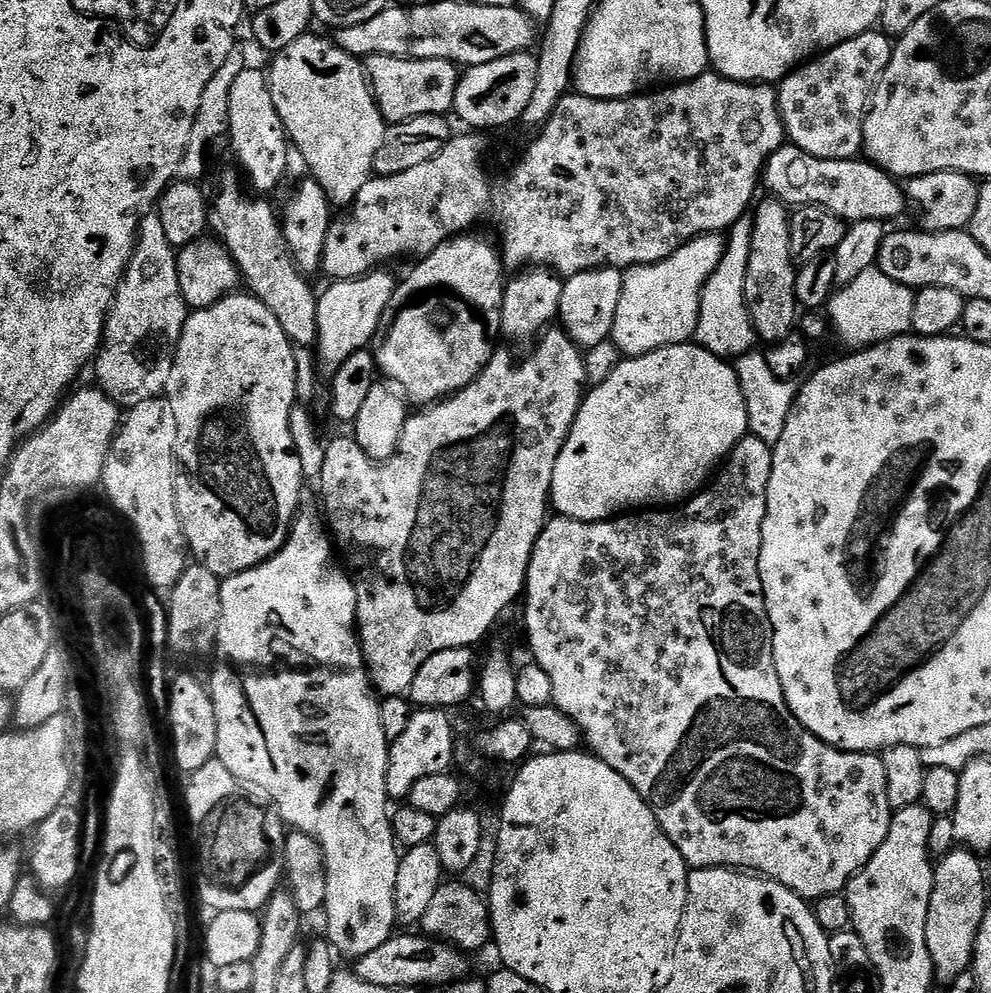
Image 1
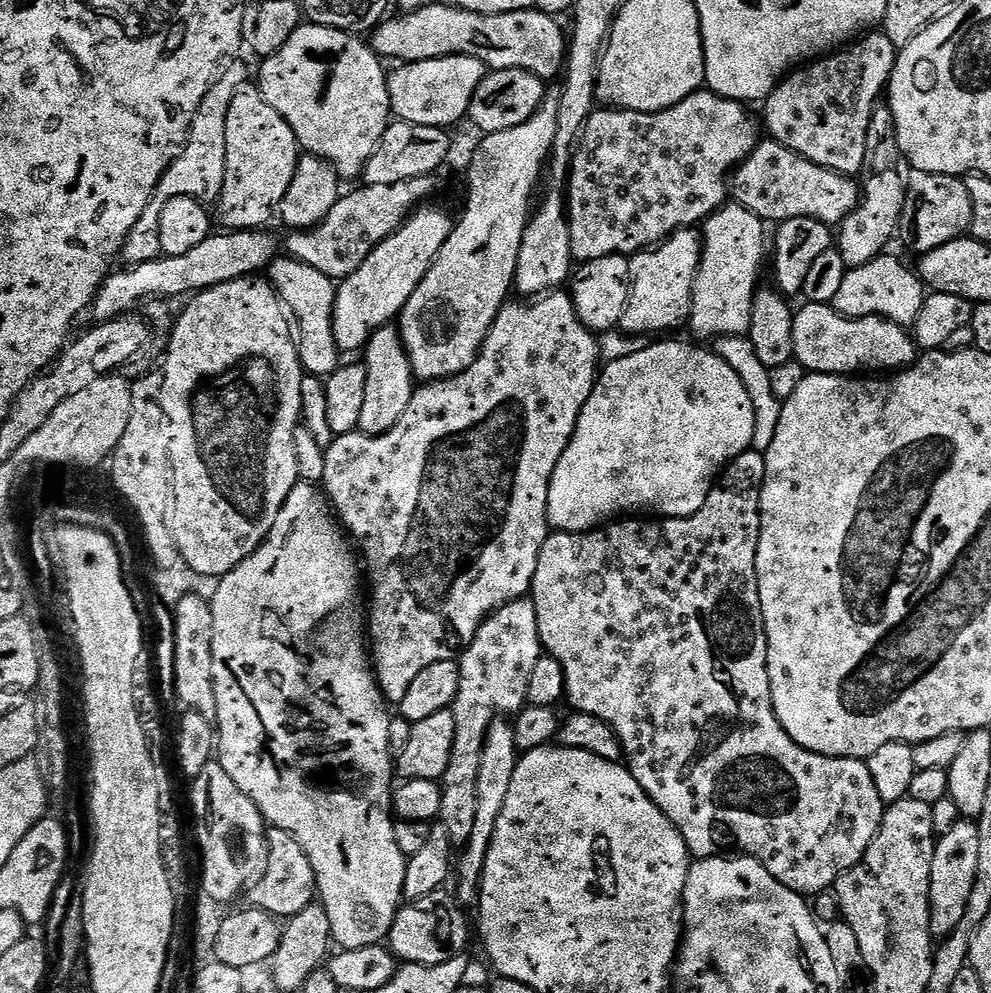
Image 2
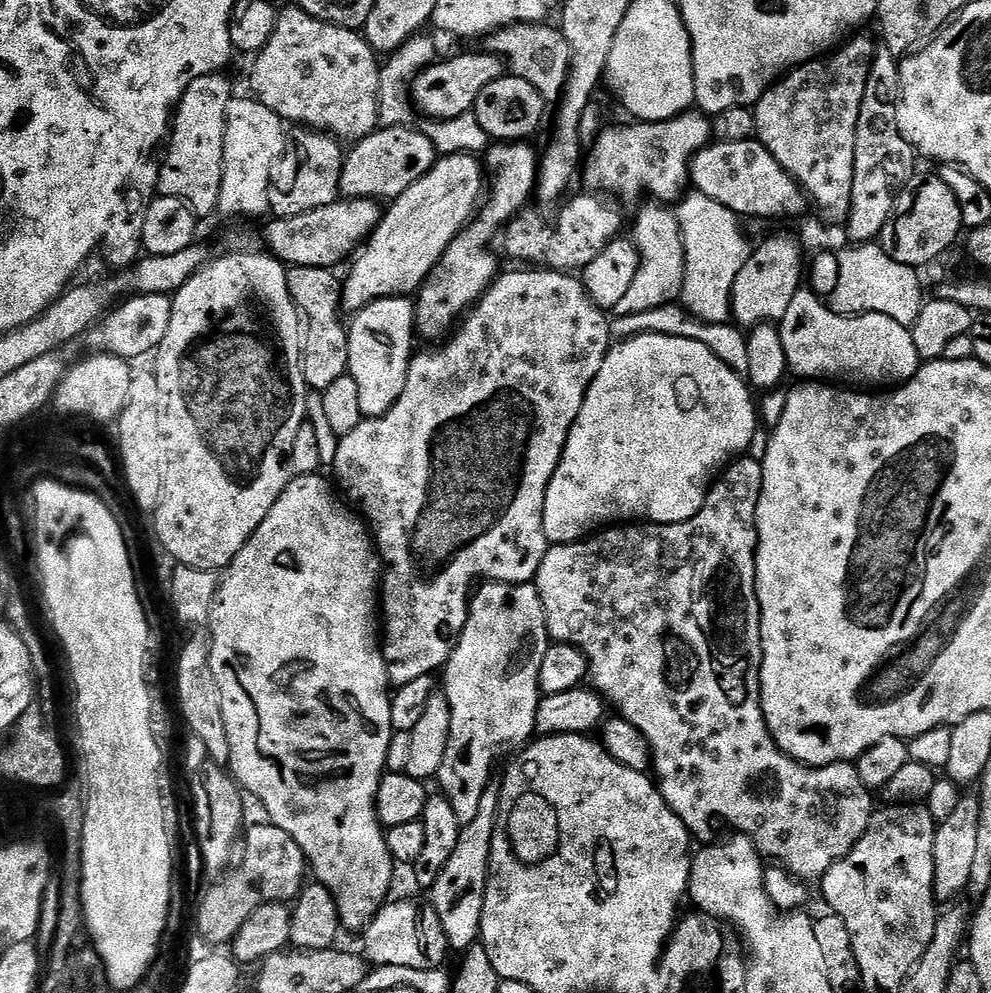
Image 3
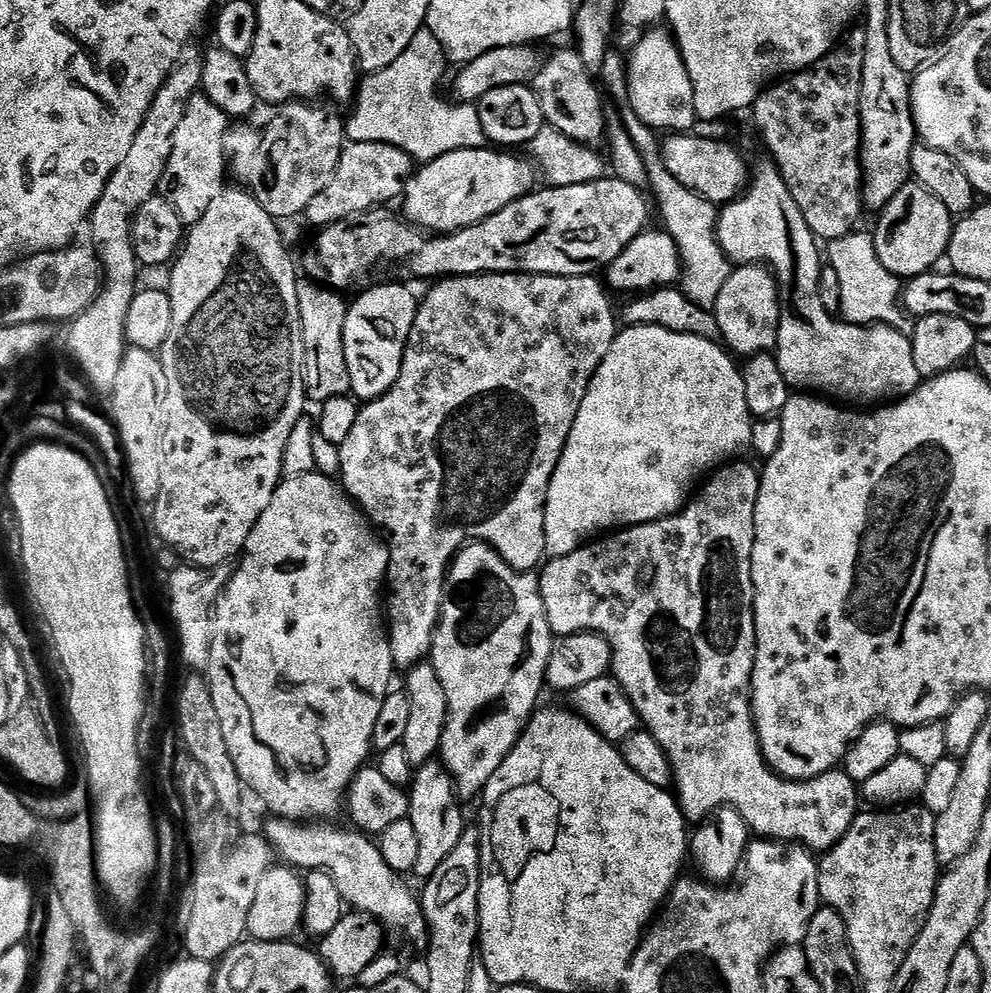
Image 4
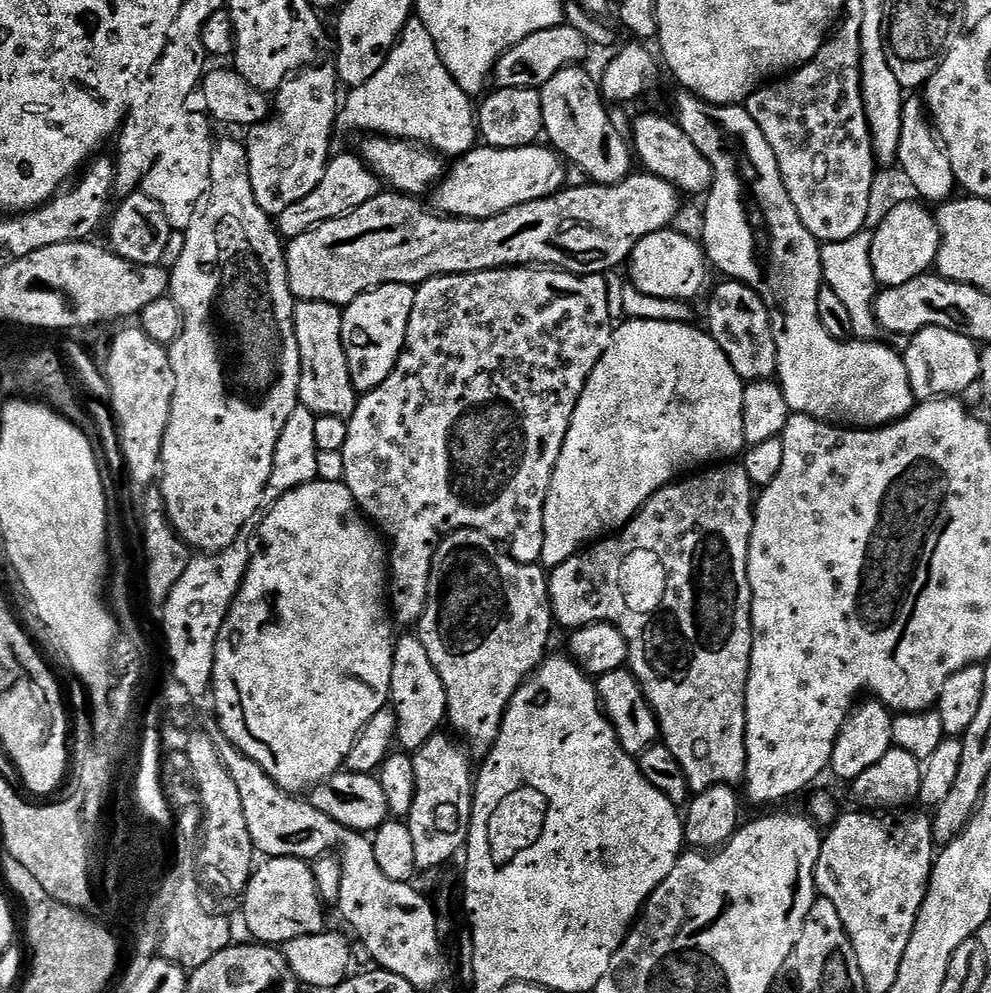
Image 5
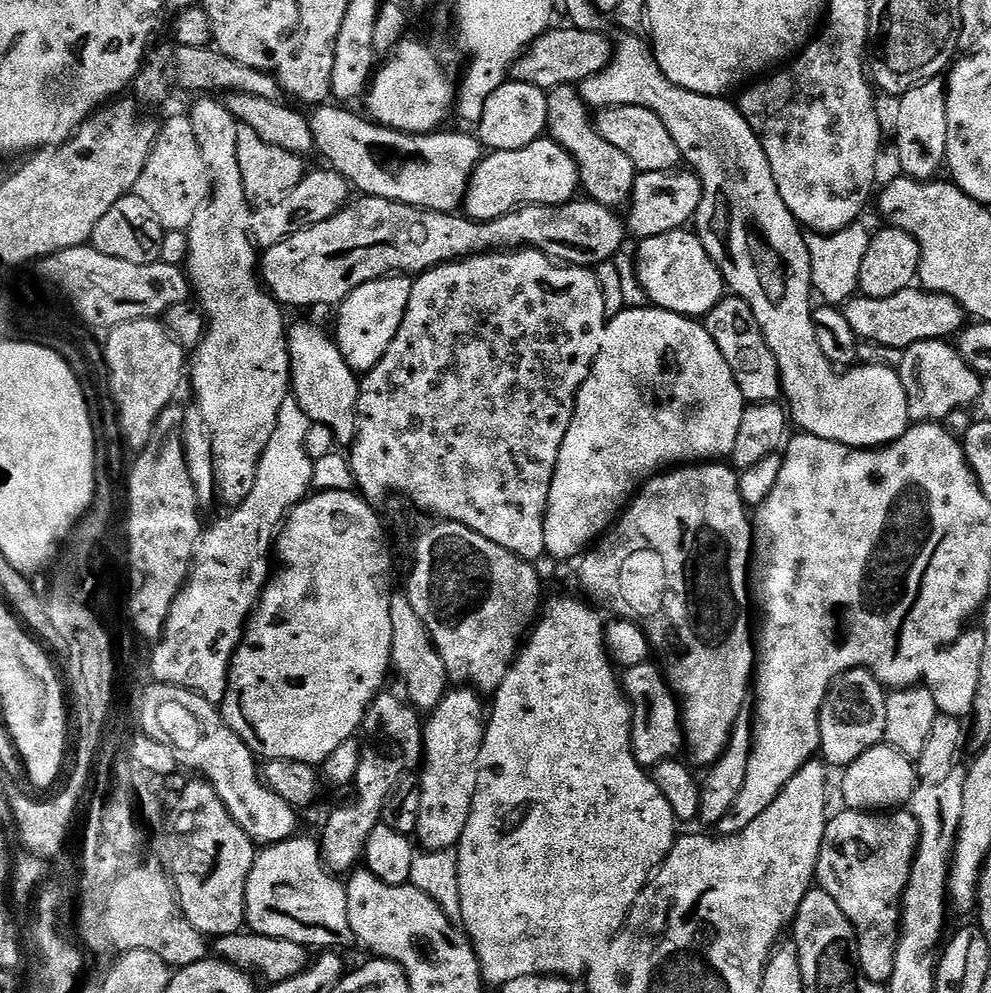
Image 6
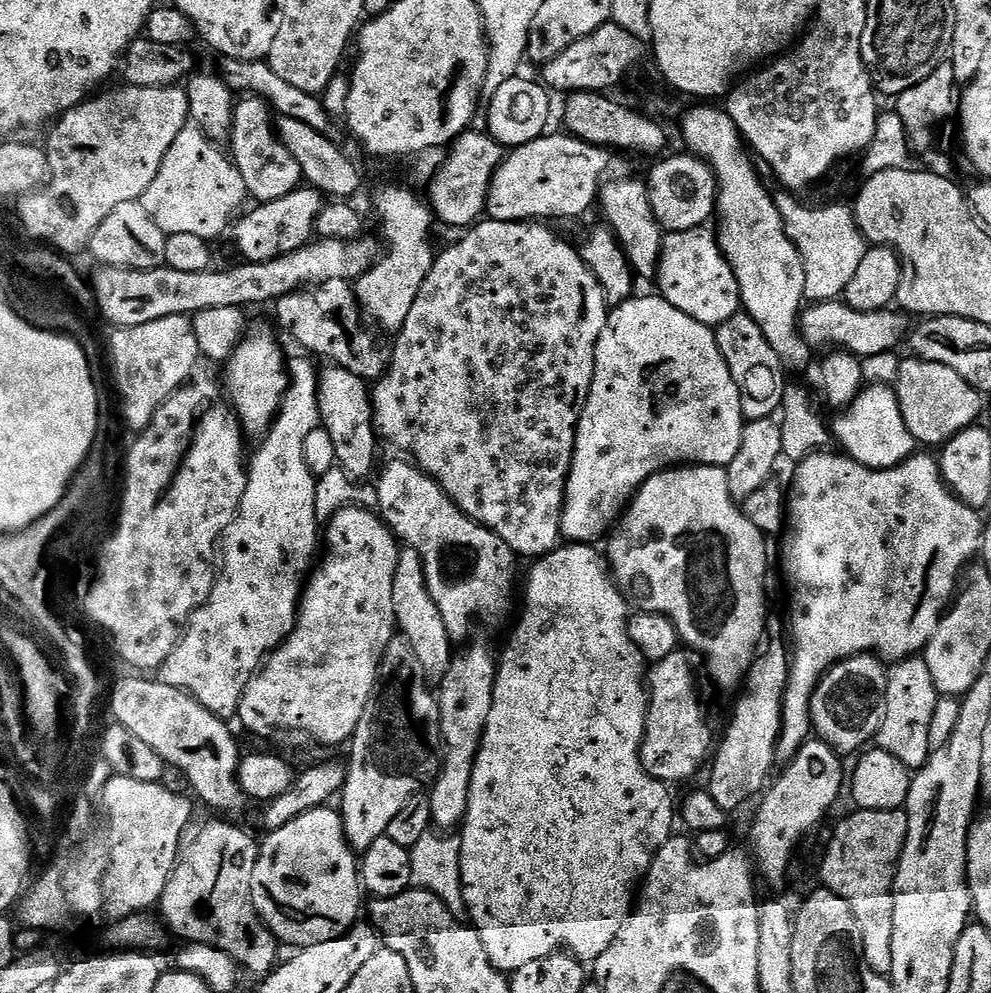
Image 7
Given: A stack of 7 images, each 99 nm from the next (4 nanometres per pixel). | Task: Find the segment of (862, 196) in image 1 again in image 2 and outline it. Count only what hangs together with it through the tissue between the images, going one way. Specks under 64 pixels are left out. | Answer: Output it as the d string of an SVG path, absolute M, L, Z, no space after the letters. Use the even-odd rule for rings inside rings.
M771 138L761 139L730 176L731 199L765 222L814 218L838 226L856 209L861 191L861 185L853 177L826 170Z

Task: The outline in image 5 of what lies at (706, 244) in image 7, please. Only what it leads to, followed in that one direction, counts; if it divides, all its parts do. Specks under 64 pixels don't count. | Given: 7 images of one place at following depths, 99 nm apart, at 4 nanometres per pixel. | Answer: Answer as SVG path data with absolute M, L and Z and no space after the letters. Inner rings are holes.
M671 227L646 234L646 238L634 246L626 268L632 271L631 284L642 290L642 294L650 294L650 298L674 298L689 302L695 301L695 296L703 290L710 273L703 247L695 239L683 236Z

